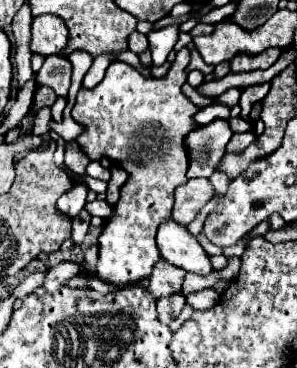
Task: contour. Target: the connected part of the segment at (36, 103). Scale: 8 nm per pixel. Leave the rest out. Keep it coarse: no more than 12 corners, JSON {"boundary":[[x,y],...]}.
{"boundary":[[47,86],[37,88],[31,112],[41,110],[57,100],[55,92]]}

